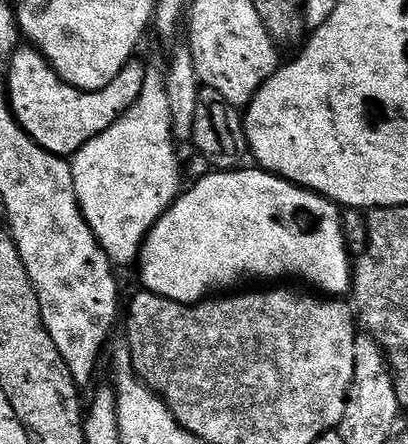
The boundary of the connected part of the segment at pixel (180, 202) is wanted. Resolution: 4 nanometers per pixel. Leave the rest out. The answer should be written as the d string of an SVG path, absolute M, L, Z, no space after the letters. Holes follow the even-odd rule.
M244 169L209 172L177 197L144 237L138 259L141 287L187 306L247 278L301 278L321 295L347 295L354 266L341 240L341 207L277 174ZM323 230L332 230L333 238ZM319 262L336 266L336 274L324 274Z

